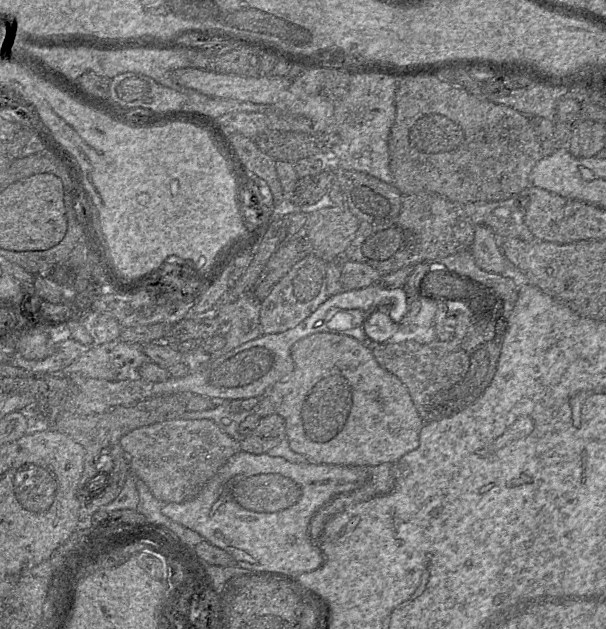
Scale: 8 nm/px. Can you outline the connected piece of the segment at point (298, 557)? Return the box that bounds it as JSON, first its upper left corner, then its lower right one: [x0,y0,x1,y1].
[162,451,367,576]

